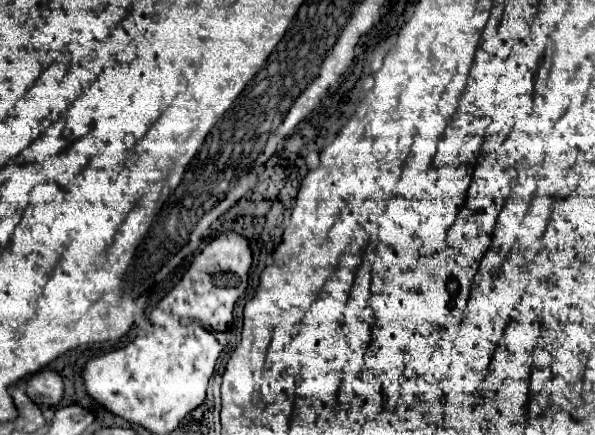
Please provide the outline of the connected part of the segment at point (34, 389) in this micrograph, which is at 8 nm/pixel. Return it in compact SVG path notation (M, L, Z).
M40 372L28 378L26 382L26 394L38 404L38 406L56 406L64 396L64 382L56 372Z

